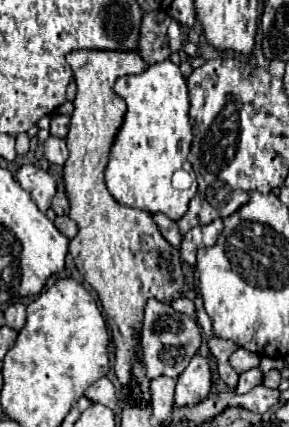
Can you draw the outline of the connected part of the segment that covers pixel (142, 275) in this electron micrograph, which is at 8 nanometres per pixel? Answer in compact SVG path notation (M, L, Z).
M76 50L66 56L74 70L78 94L70 132L66 136L70 158L64 164L66 196L70 200L70 218L78 224L78 234L70 242L70 254L84 282L98 294L106 312L114 338L114 372L120 382L124 400L132 396L132 360L142 354L140 328L144 320L144 304L150 298L172 304L182 298L184 274L180 252L164 240L152 214L120 206L104 184L104 168L112 140L124 122L126 104L114 94L114 82L120 76L140 74L146 62L138 52L100 52Z

